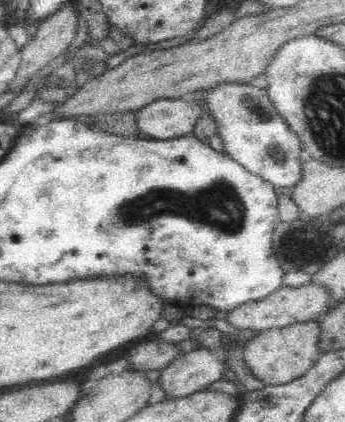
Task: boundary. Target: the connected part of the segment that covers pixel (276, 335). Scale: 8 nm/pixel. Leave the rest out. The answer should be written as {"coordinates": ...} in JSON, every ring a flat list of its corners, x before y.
{"coordinates":[[317,320,259,331,251,340,245,341,242,348,243,360,253,376,263,384,267,386,287,384,303,376,319,360,322,355,318,345,319,339,320,323]]}

